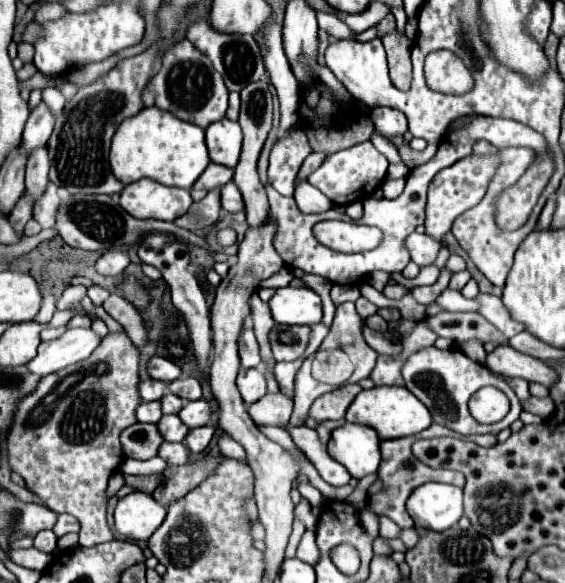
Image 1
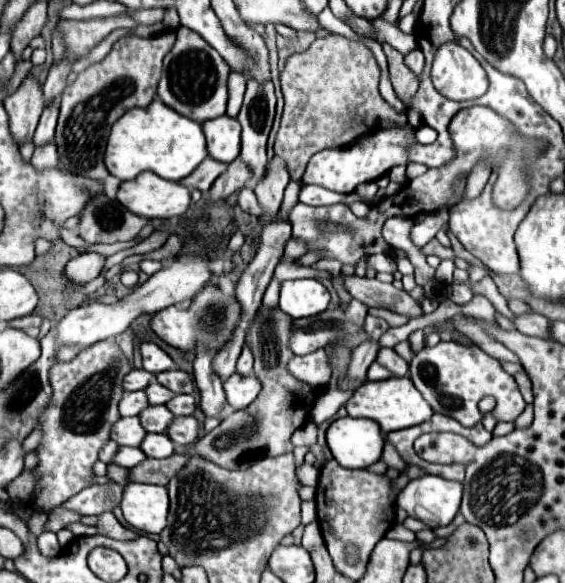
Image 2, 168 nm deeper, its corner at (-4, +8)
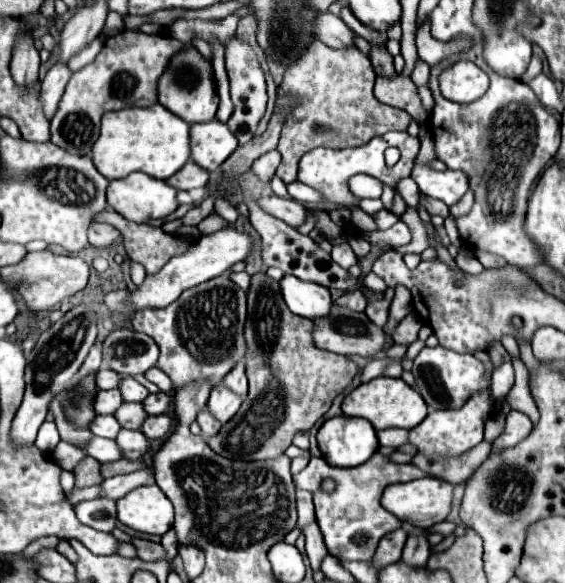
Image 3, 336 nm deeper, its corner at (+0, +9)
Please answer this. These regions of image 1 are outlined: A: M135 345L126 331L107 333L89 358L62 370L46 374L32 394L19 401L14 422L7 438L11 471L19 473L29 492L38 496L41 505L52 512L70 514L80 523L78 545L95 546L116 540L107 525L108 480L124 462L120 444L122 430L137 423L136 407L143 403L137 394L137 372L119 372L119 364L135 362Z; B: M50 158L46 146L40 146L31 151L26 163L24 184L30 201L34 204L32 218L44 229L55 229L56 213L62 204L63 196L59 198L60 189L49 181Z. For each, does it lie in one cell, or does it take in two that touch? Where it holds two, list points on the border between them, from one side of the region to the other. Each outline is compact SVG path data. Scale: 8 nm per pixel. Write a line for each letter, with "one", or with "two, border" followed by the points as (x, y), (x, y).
A: one
B: two, border (50, 181), (42, 193), (34, 204)

